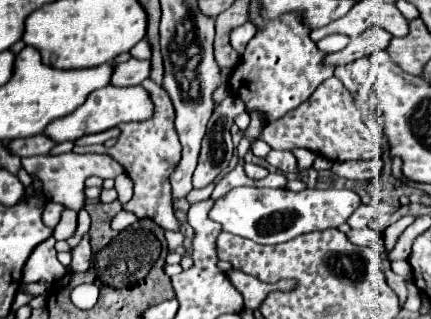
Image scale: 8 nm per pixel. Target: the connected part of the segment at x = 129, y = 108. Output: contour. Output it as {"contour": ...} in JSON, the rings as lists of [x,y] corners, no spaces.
{"contour":[[[106,86],[102,90],[94,90],[86,98],[82,108],[78,108],[70,116],[64,116],[62,120],[56,120],[54,124],[50,124],[50,128],[46,128],[46,136],[54,136],[54,140],[58,140],[58,142],[78,140],[80,136],[104,132],[122,122],[142,122],[152,116],[154,116],[154,104],[150,100],[150,94],[142,86],[130,86],[130,88]]]}

